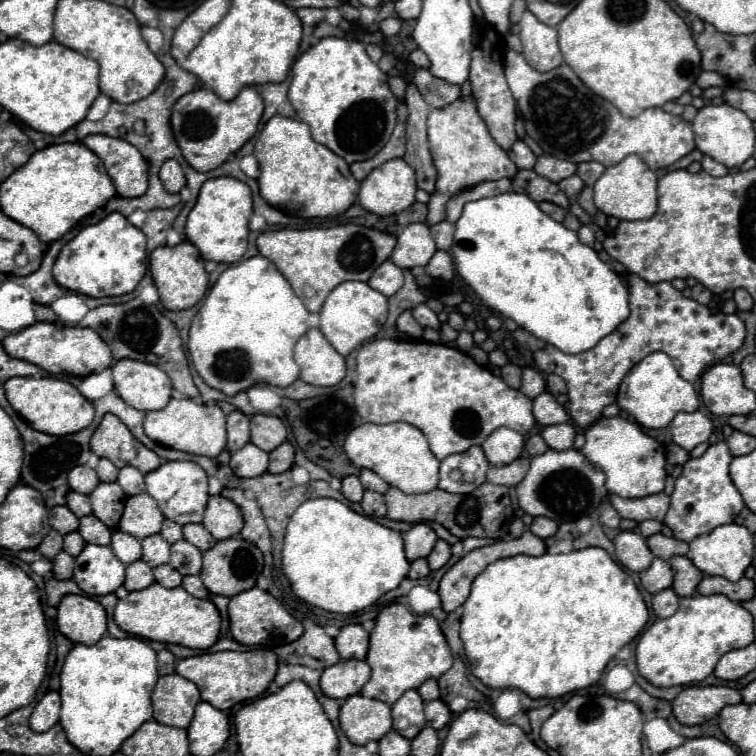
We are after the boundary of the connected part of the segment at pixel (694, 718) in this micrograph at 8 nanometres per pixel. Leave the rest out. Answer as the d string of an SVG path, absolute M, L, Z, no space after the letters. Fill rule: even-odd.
M726 685L714 687L686 687L672 701L672 713L682 725L700 725L716 717L724 705L740 703L742 697L736 689Z

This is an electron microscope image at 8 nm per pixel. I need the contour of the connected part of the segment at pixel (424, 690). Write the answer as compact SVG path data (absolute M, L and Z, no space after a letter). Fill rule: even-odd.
M428 679L428 681L424 681L424 683L418 687L418 693L420 693L420 697L422 697L424 701L438 699L440 693L438 693L438 683L436 683L436 679Z

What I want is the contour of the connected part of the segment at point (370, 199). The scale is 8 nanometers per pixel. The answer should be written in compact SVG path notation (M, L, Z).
M392 159L376 167L358 191L358 203L380 217L396 215L414 203L416 179L404 159Z

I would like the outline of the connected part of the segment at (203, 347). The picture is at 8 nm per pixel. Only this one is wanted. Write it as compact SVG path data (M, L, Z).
M256 255L228 267L208 291L190 327L188 351L204 383L224 395L238 395L256 383L288 387L302 373L292 357L294 345L311 327L320 329L320 315L308 313L274 263Z

